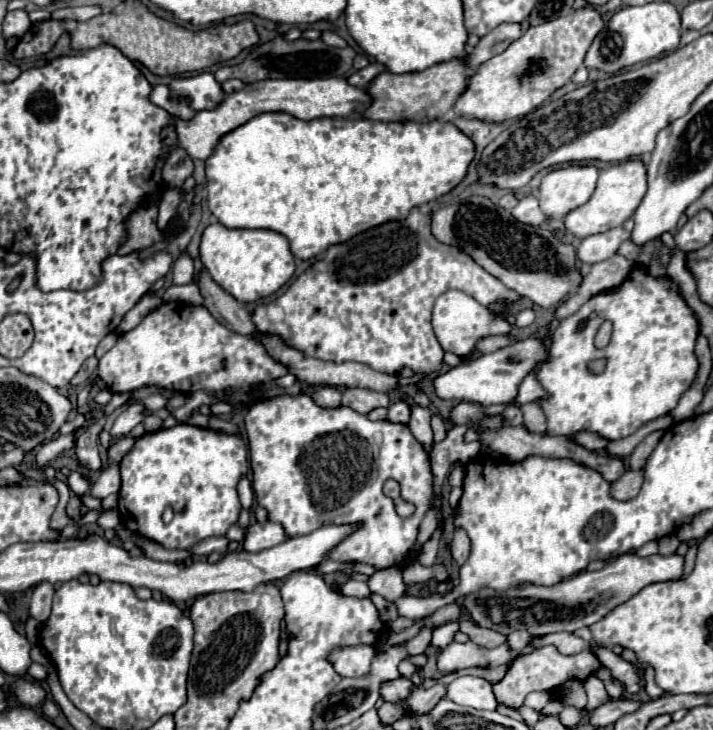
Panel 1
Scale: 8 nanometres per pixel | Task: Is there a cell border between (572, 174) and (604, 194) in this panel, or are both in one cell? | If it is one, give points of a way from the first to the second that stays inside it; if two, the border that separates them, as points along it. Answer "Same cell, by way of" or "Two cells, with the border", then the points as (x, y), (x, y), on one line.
Two cells, with the border (562, 219), (565, 218), (569, 211), (589, 201), (591, 195), (595, 192), (600, 170)

